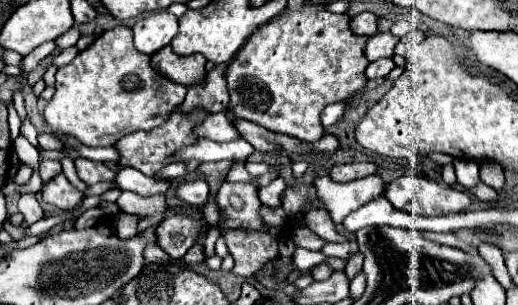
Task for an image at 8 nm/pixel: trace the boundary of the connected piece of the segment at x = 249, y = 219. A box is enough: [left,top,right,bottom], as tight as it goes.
[218,181,280,237]

